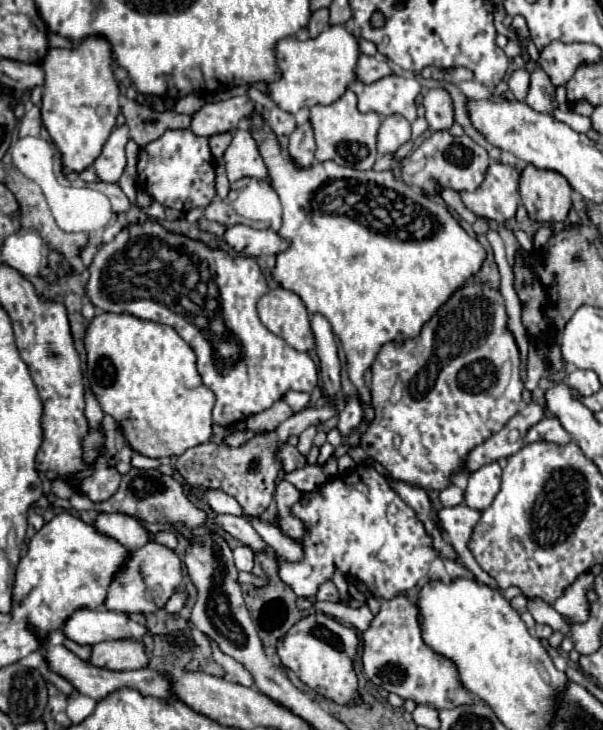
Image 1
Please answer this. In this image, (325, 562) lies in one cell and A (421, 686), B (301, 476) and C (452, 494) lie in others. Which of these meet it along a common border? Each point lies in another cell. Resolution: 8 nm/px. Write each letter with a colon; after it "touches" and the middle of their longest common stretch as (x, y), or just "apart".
A: touches (395, 596)
B: touches (318, 487)
C: apart

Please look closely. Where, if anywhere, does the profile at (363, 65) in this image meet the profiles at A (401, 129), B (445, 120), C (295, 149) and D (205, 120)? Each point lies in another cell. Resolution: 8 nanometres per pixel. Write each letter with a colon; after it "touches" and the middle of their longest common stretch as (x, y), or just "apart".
A: apart
B: apart
C: apart
D: apart

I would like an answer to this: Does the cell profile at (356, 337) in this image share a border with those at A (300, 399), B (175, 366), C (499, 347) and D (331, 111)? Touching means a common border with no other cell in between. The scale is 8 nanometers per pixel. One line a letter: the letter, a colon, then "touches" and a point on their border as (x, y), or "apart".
A: apart
B: apart
C: touches (425, 322)
D: touches (343, 165)

